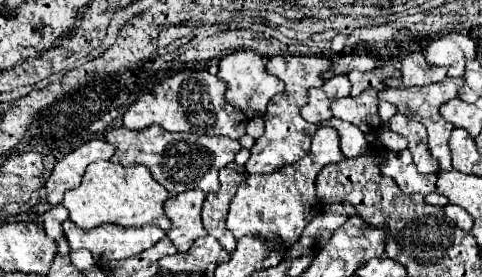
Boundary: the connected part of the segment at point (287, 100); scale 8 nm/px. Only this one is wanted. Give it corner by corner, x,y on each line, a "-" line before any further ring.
276,55
270,57
266,63
266,69
270,75
282,79
286,83
286,89
282,95
276,95
270,99
266,114
264,116
265,131
264,135
254,143
254,147
250,149
250,159
244,165
248,173
256,175
256,173
274,173
278,169
282,169
284,165
296,163
298,159
306,157
306,153
310,151
311,141
314,133
318,129
315,124
309,123
302,119
300,109
306,105
308,95
306,91
310,87
320,87
322,81
322,73
326,69
330,69
332,61
326,57
304,57
304,55

